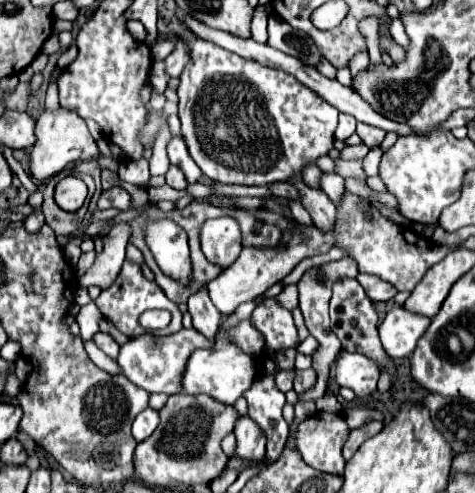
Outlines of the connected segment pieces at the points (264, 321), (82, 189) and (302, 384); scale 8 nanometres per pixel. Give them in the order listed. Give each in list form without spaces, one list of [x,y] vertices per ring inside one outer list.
[[[265,299],[251,315],[253,325],[263,333],[265,347],[271,351],[285,351],[297,349],[299,337],[293,325],[291,311],[277,305],[275,299]]]
[[[73,175],[61,179],[55,187],[55,203],[63,207],[63,211],[77,211],[83,205],[85,197],[87,197],[87,185]]]
[[[313,369],[295,371],[295,391],[297,391],[297,395],[311,389],[315,385],[315,381],[317,381],[317,375]]]

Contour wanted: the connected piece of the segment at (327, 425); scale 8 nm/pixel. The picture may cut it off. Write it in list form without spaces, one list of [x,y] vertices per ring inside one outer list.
[[[317,411],[297,425],[293,441],[307,465],[325,473],[343,475],[345,459],[341,455],[341,447],[349,433],[351,429],[341,413]]]

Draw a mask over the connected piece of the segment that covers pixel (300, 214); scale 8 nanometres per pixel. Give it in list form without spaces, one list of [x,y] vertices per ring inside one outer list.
[[[291,199],[289,201],[289,207],[291,207],[291,213],[293,213],[293,217],[297,219],[297,221],[301,221],[301,223],[313,223],[311,221],[311,217],[309,217],[309,213],[305,213],[305,207],[297,201],[297,199]]]

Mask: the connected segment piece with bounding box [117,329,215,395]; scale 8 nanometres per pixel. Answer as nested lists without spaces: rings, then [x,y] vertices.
[[[181,329],[169,337],[157,337],[153,333],[145,333],[141,337],[135,337],[127,341],[121,347],[119,353],[119,367],[123,369],[123,375],[145,389],[147,393],[165,393],[175,395],[181,393],[181,377],[185,373],[185,365],[189,361],[189,355],[195,349],[211,349],[215,345],[215,339],[207,339],[195,329]]]

